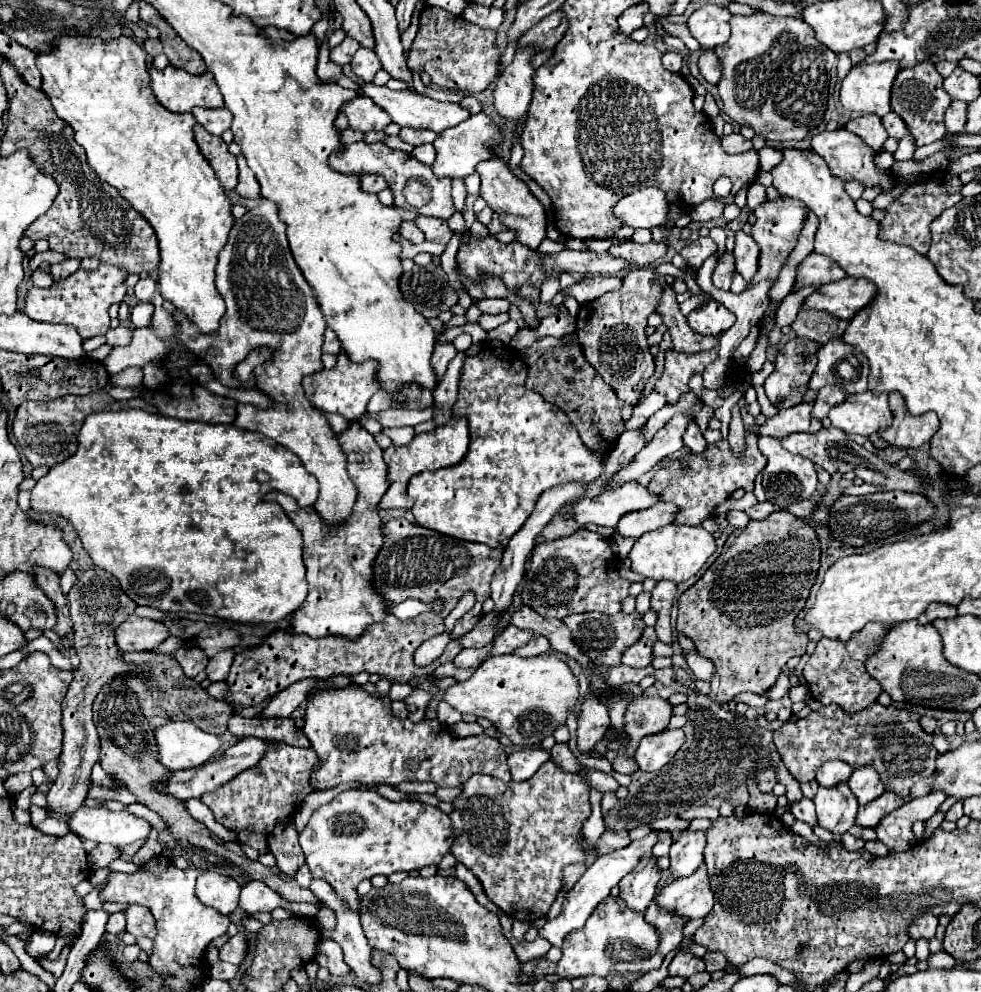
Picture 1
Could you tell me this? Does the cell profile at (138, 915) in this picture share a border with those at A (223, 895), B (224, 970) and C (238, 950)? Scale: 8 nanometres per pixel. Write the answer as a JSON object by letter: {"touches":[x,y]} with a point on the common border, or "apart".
{"A":"apart","B":"apart","C":"apart"}

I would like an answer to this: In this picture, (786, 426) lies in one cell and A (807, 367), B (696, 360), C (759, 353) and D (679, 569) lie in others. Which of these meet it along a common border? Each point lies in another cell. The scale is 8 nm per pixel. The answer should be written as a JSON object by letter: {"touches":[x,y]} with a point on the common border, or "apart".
{"A":{"touches":[790,407]},"B":"apart","C":"apart","D":"apart"}

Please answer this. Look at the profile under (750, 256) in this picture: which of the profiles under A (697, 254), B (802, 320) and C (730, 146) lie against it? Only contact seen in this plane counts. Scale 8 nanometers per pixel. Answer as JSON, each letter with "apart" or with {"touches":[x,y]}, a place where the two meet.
{"A":"apart","B":"apart","C":"apart"}

